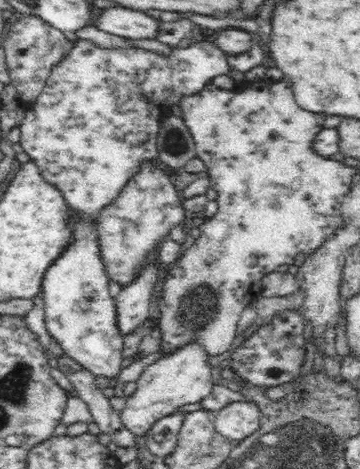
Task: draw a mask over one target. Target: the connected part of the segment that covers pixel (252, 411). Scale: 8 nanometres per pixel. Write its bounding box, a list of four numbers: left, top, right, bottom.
[215,401,261,441]

